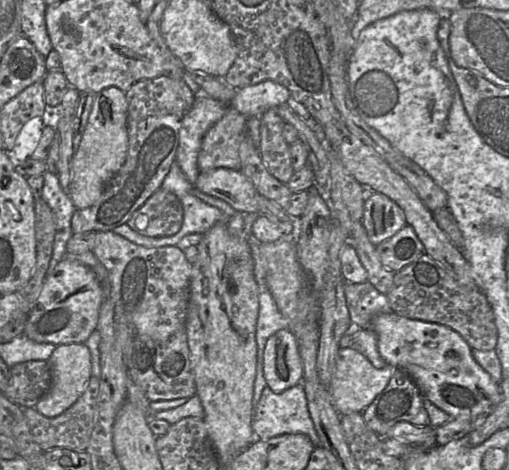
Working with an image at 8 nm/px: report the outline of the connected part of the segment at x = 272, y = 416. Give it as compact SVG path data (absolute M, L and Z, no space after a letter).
M298 383L281 392L266 386L253 412L252 428L258 440L268 440L286 433L301 433L308 436L314 446L318 446L318 436L308 411L303 383Z

